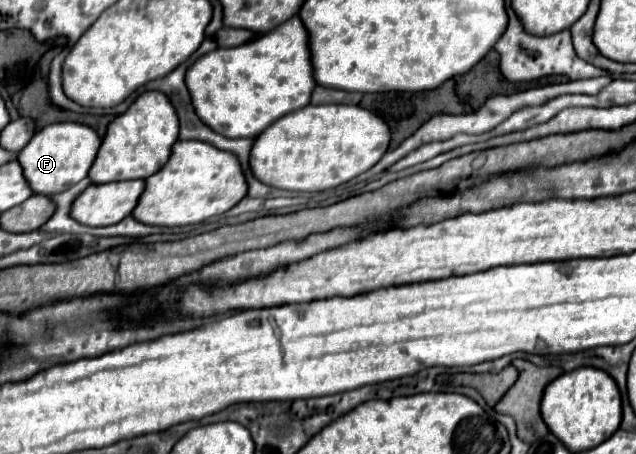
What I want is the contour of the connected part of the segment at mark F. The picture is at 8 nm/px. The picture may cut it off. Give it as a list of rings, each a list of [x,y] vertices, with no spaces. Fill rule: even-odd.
[[[59,122],[41,128],[29,140],[29,144],[17,154],[17,160],[23,168],[23,176],[29,188],[33,190],[33,194],[53,196],[87,176],[99,146],[101,146],[101,138],[93,128],[75,122]]]

